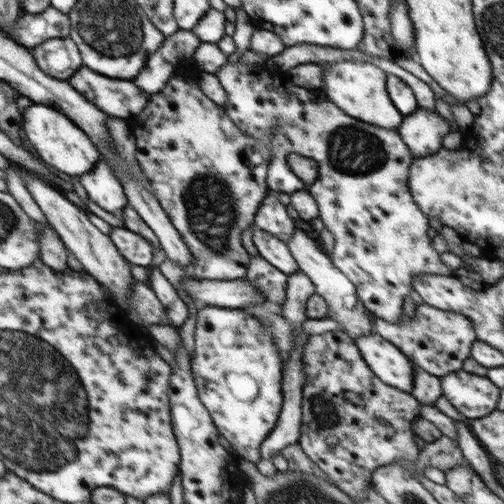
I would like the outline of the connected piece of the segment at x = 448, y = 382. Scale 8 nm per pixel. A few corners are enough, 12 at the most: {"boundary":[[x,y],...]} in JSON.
{"boundary":[[460,369],[441,377],[443,395],[466,418],[497,408],[489,378]]}

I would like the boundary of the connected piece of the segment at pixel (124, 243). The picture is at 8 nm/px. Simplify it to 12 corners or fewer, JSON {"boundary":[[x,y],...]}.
{"boundary":[[129,229],[110,232],[122,256],[136,266],[152,265],[153,245]]}

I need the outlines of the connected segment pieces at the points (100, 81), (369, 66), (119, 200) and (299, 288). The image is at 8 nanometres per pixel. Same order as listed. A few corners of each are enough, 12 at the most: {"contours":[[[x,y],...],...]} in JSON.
{"contours":[[[80,68],[67,81],[110,117],[143,112],[151,96],[133,80]],[[322,62],[322,90],[348,116],[398,129],[404,116],[370,62]],[[105,160],[79,176],[89,199],[119,215],[129,204]],[[289,275],[285,303],[278,311],[294,328],[307,318],[315,293],[310,277]]]}

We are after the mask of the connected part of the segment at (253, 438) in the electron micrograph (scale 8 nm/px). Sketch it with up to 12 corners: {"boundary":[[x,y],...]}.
{"boundary":[[206,306],[193,379],[234,454],[261,460],[283,405],[261,320]]}

